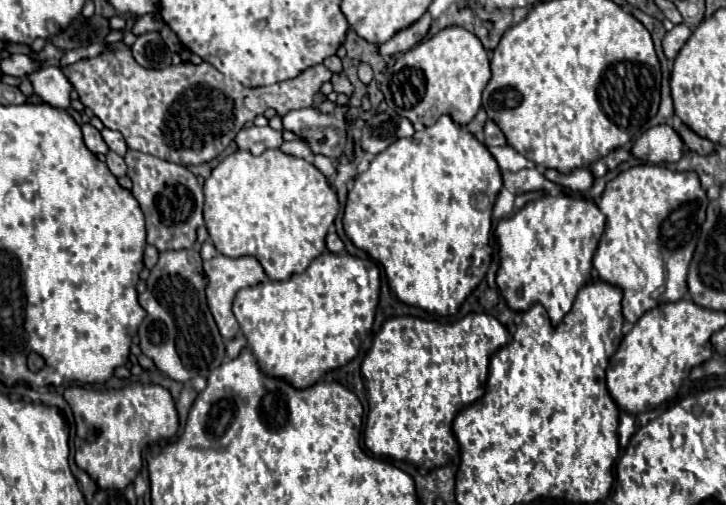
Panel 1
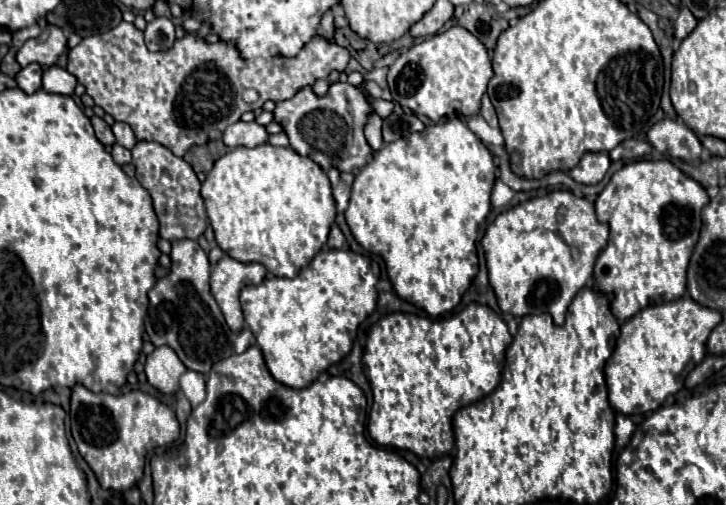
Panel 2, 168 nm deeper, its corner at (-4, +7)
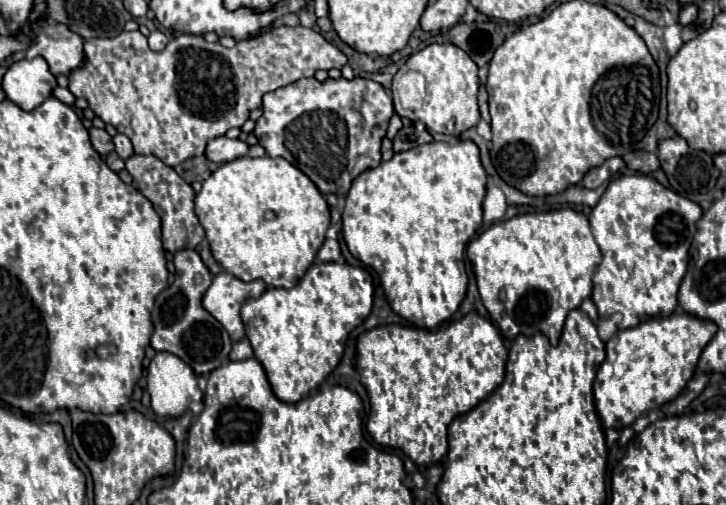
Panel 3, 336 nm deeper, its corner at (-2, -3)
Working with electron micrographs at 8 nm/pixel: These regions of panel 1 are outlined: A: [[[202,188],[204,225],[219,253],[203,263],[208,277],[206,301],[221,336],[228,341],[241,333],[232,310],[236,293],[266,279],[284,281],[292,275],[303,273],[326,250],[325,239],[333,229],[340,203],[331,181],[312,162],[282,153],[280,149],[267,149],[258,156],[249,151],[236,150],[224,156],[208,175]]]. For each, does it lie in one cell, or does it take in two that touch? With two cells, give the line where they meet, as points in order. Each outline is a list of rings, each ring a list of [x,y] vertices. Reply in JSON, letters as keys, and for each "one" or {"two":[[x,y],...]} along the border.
{"A":{"two":[[219,254],[234,258],[250,255],[262,266],[267,278]]}}

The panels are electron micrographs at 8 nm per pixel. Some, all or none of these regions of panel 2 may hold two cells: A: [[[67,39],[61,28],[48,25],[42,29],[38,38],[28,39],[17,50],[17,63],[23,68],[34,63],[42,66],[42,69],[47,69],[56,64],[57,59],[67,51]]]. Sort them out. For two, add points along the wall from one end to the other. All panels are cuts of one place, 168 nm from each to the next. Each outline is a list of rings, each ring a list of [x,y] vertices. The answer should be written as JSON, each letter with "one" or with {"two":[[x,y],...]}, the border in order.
{"A":"one"}

